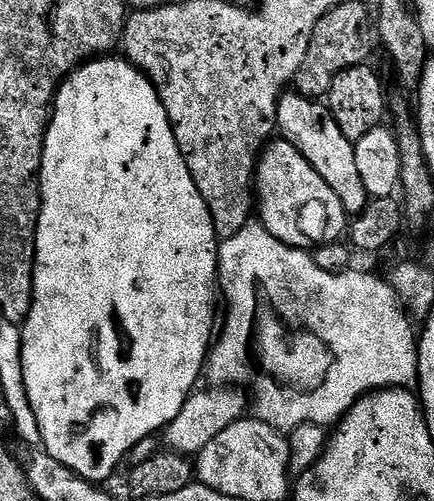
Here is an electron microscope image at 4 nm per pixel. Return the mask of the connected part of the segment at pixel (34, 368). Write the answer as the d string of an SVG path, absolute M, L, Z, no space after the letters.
M104 55L98 59L92 59L79 68L74 69L59 85L55 93L55 103L50 121L47 122L47 134L43 140L43 166L39 172L39 194L43 202L39 208L39 226L35 236L35 274L33 275L33 303L26 321L21 328L23 330L23 378L25 379L25 391L29 395L29 403L33 407L33 415L37 427L41 427L42 448L57 459L58 463L64 464L71 472L79 477L94 483L107 483L115 473L115 468L124 464L128 451L133 448L141 439L156 436L160 431L166 430L167 425L181 411L181 407L192 393L196 392L199 376L202 378L205 373L205 366L209 356L209 350L213 344L213 334L217 329L217 317L215 321L215 297L217 301L217 278L219 275L219 247L220 240L215 236L213 219L205 199L201 199L201 191L197 191L197 183L193 183L193 175L189 175L189 167L177 147L177 139L173 135L173 127L169 123L169 115L159 98L159 92L153 87L153 83L139 70L136 65L122 56Z

